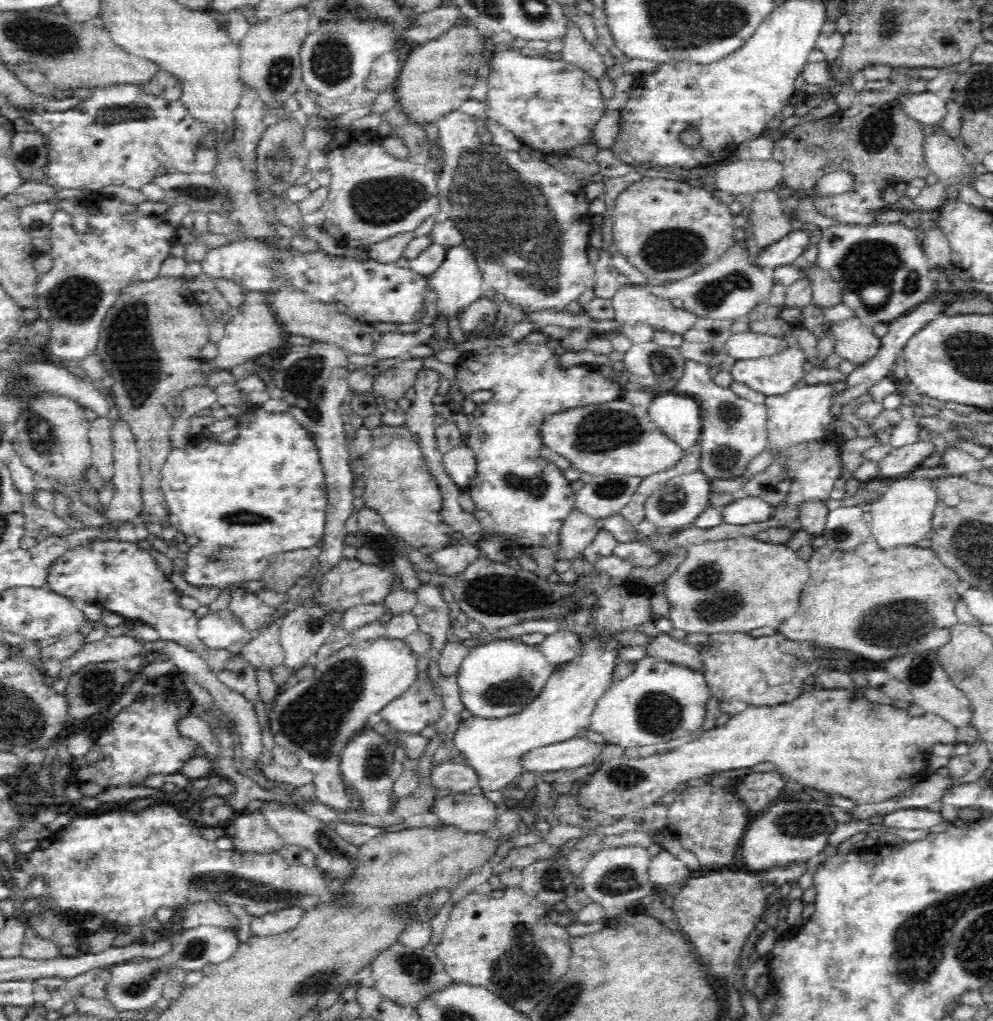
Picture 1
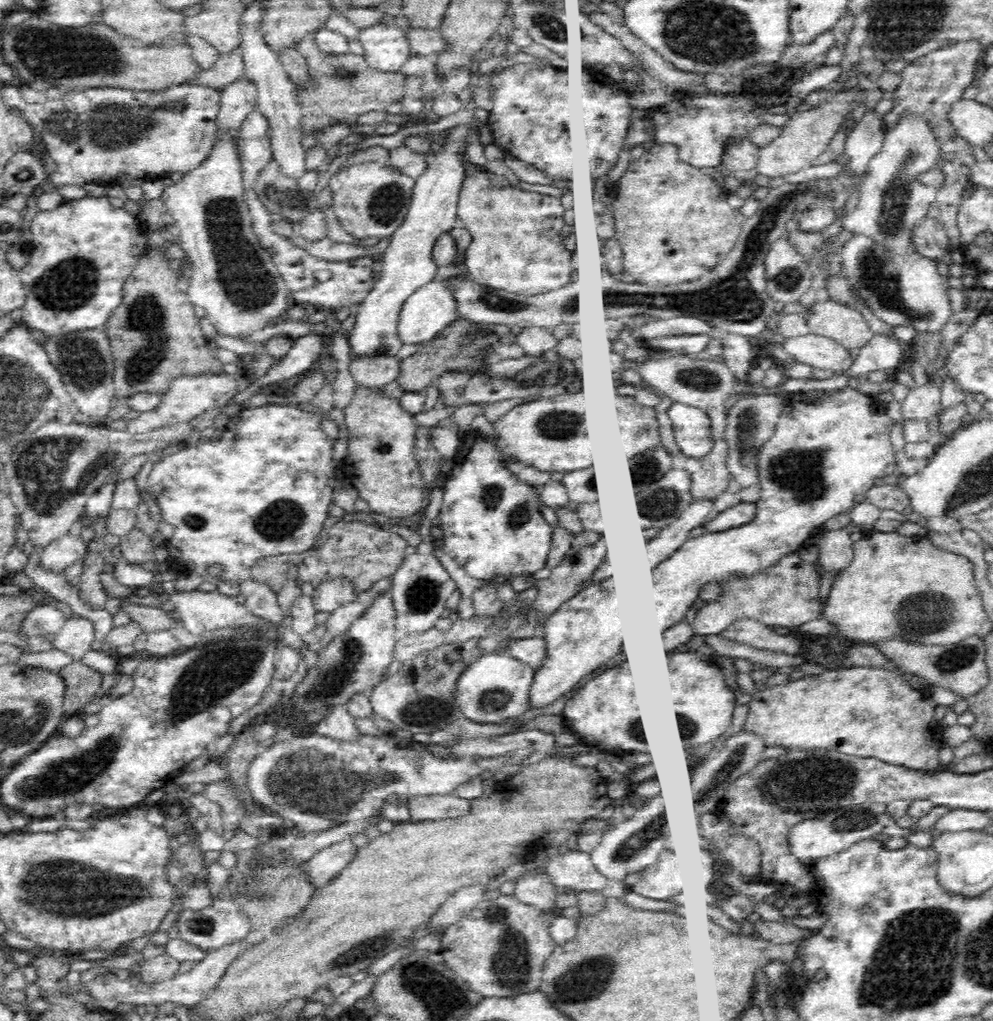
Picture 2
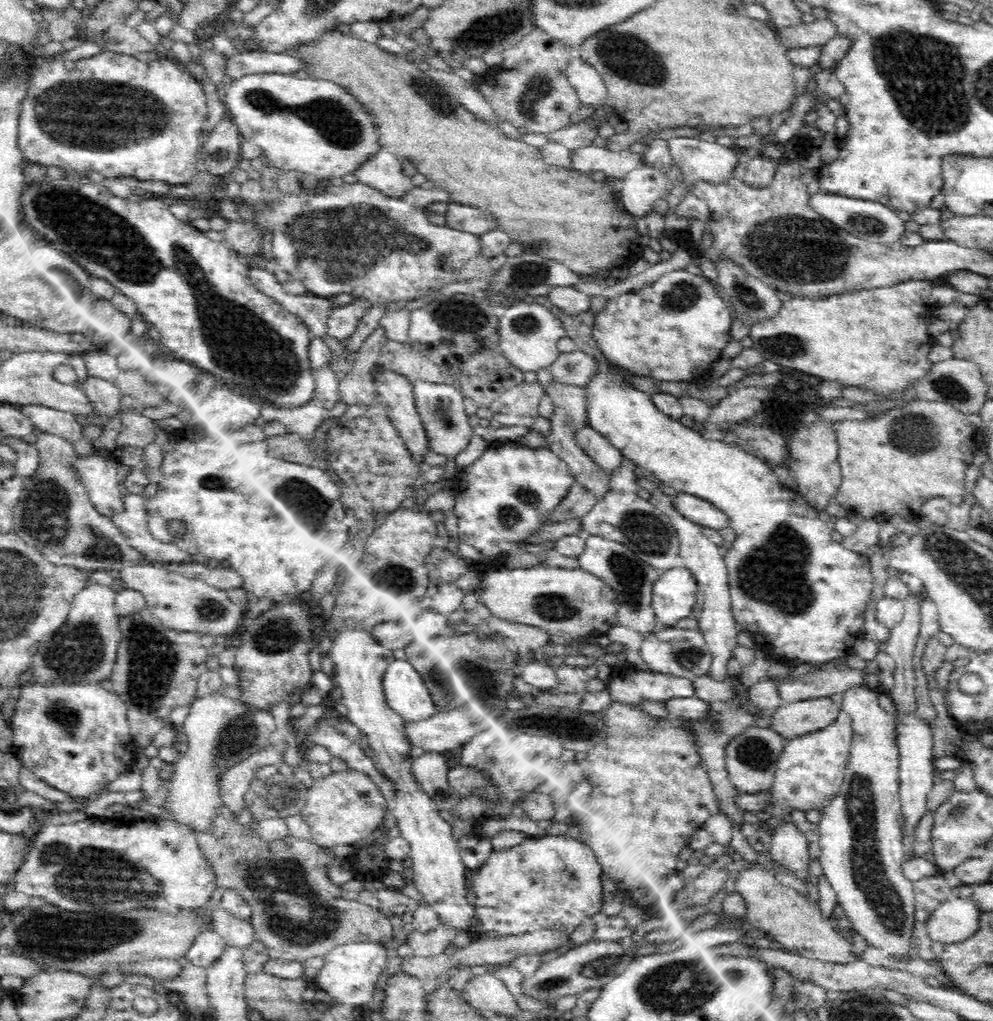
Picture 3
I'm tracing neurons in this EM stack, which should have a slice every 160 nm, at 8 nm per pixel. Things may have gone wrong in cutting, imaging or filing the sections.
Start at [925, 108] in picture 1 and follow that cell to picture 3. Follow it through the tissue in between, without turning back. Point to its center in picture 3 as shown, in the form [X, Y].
[955, 920]

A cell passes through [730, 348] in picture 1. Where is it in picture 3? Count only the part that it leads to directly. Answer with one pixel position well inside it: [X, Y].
[824, 683]

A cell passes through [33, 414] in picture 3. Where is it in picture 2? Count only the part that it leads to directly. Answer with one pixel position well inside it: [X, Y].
[71, 548]

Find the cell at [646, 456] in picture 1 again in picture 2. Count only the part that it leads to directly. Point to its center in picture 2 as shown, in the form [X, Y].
[569, 432]

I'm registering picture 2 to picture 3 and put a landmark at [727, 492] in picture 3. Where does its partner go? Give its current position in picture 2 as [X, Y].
[742, 542]

